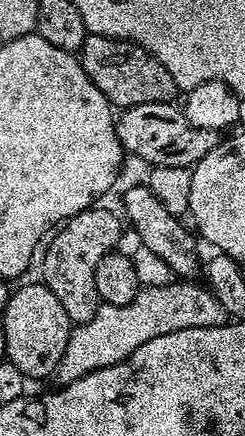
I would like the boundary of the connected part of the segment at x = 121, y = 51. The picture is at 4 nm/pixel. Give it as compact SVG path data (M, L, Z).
M86 35L79 59L87 78L109 99L114 109L124 110L144 104L168 104L179 90L167 70L146 48L128 40L112 40L106 36Z

